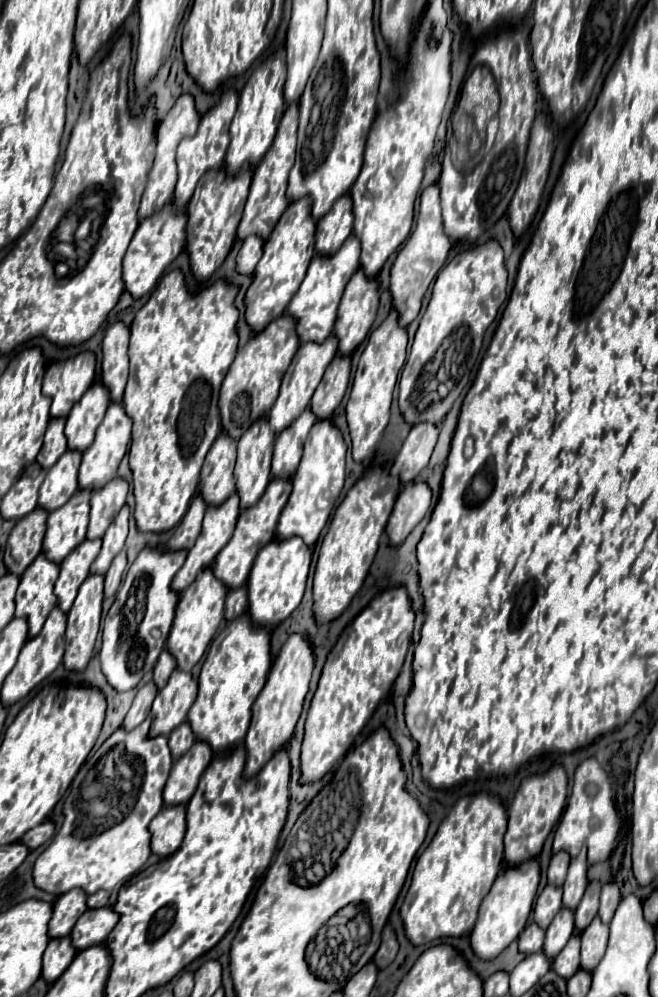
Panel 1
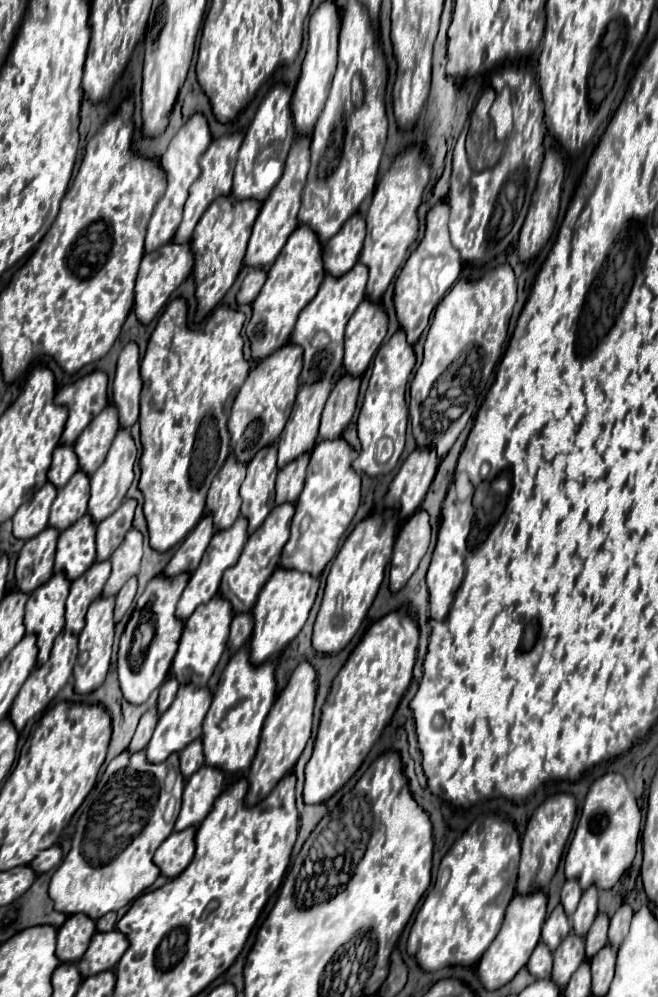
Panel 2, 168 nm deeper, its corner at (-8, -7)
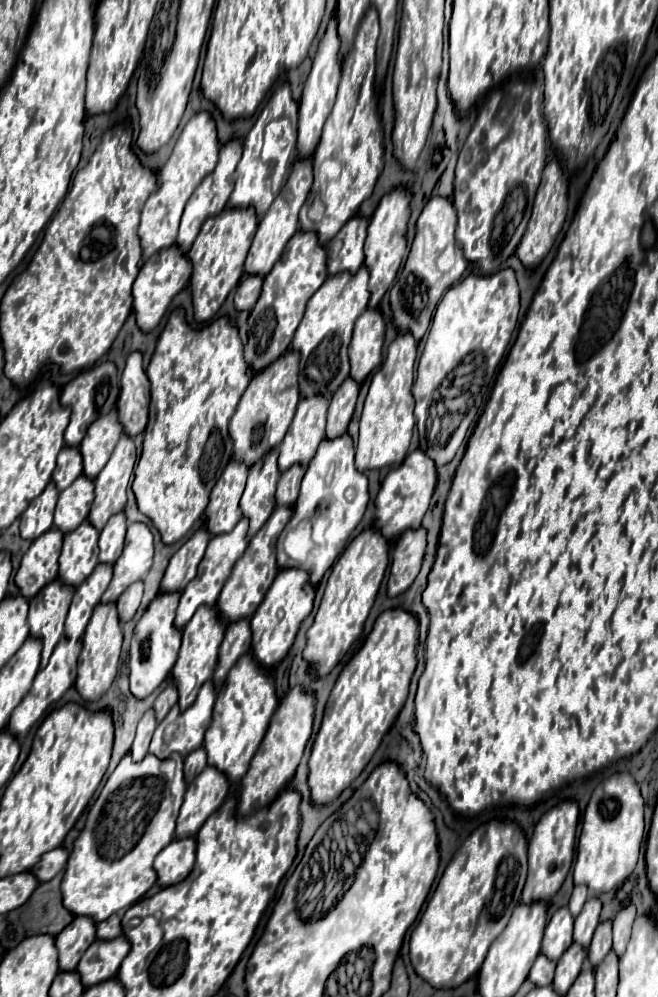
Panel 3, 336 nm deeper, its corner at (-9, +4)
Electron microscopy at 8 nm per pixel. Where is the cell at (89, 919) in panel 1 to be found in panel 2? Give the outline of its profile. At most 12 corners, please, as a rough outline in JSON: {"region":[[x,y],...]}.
{"region":[[119,930],[97,932],[77,962],[83,978],[113,970],[127,938]]}

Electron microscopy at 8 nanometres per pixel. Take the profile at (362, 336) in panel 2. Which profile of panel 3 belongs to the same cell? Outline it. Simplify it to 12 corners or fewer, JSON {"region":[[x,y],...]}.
{"region":[[366,309],[354,323],[350,377],[362,383],[382,361],[384,319]]}

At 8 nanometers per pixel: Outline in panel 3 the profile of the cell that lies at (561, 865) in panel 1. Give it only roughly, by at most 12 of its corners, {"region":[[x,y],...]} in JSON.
{"region":[[574,885],[568,909],[574,917],[580,913],[588,889]]}

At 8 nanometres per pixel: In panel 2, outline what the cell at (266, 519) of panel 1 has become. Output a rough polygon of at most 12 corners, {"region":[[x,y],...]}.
{"region":[[275,506],[249,536],[219,594],[251,612],[279,566],[295,506]]}

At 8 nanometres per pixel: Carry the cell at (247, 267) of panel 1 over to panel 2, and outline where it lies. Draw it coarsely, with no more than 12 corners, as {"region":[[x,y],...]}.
{"region":[[253,268],[237,294],[237,304],[251,304],[267,272]]}

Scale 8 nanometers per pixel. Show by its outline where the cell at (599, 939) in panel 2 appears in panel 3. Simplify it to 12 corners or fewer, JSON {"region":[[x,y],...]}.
{"region":[[612,921],[596,927],[588,947],[590,963],[596,967],[612,949]]}

